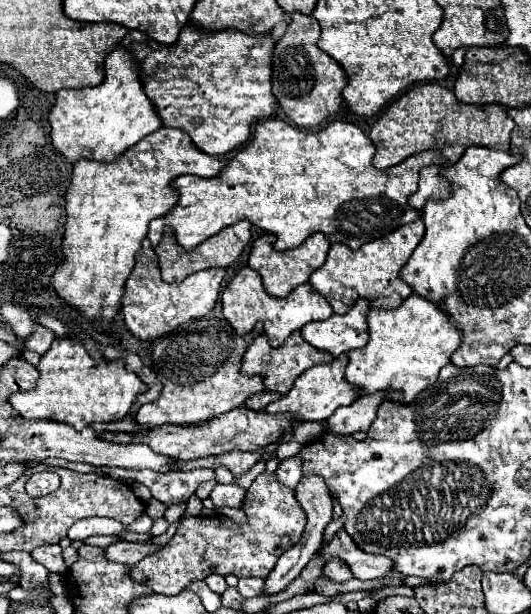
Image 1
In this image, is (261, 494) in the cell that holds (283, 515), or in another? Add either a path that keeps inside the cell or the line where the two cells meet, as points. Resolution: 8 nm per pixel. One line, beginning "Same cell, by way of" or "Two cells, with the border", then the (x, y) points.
Same cell, by way of (274, 514)

